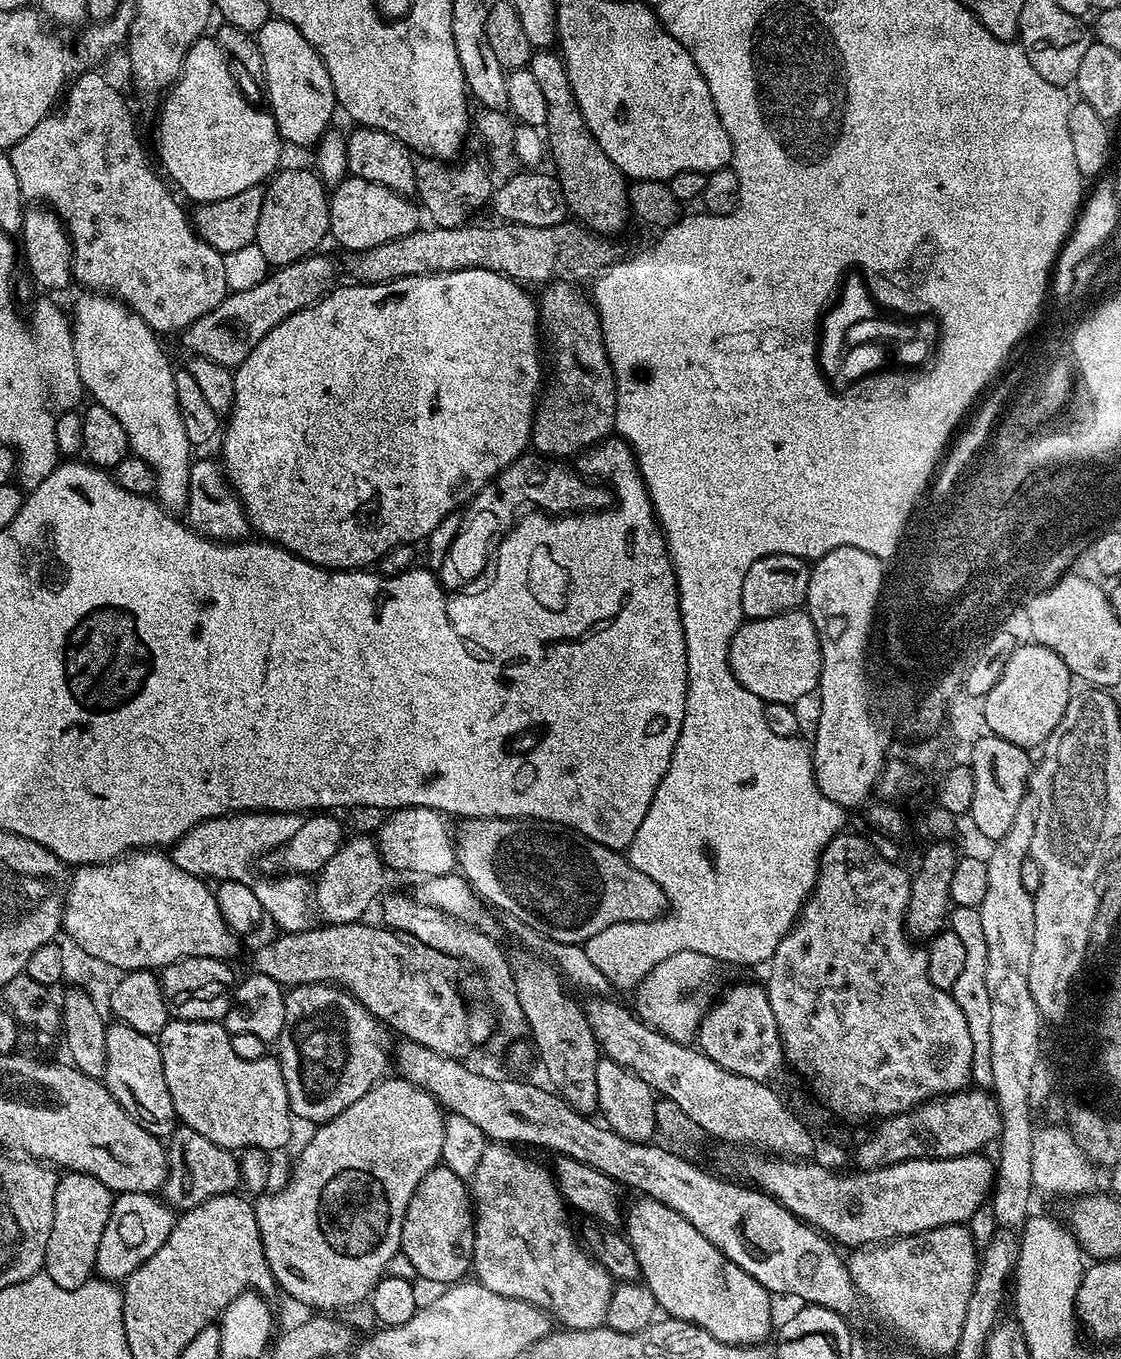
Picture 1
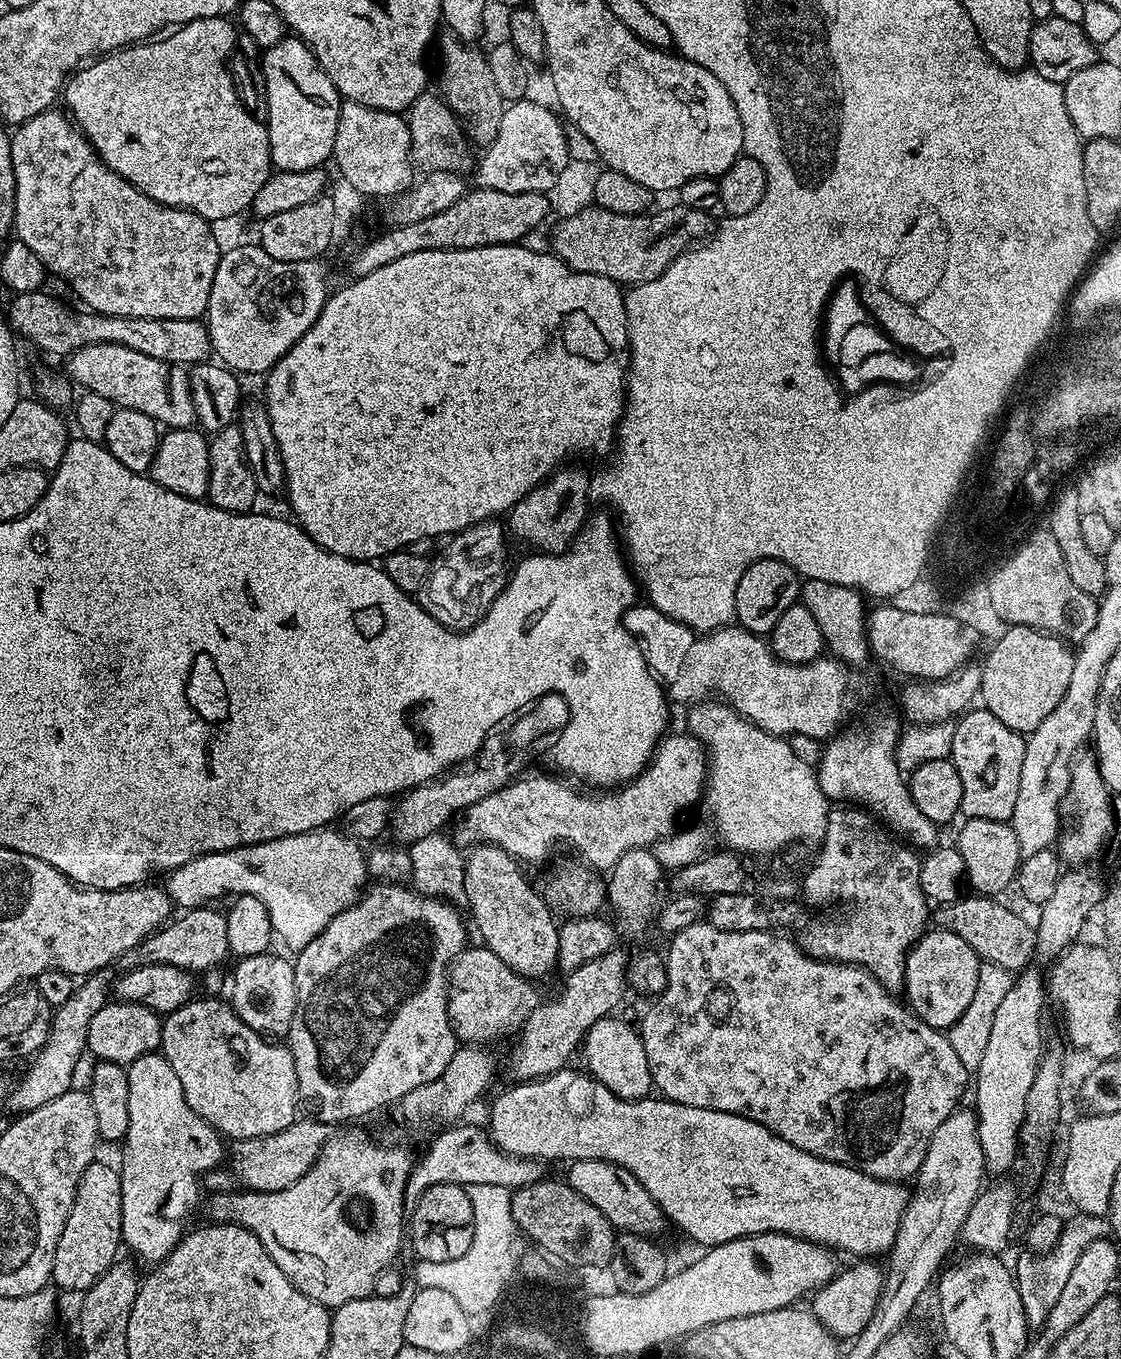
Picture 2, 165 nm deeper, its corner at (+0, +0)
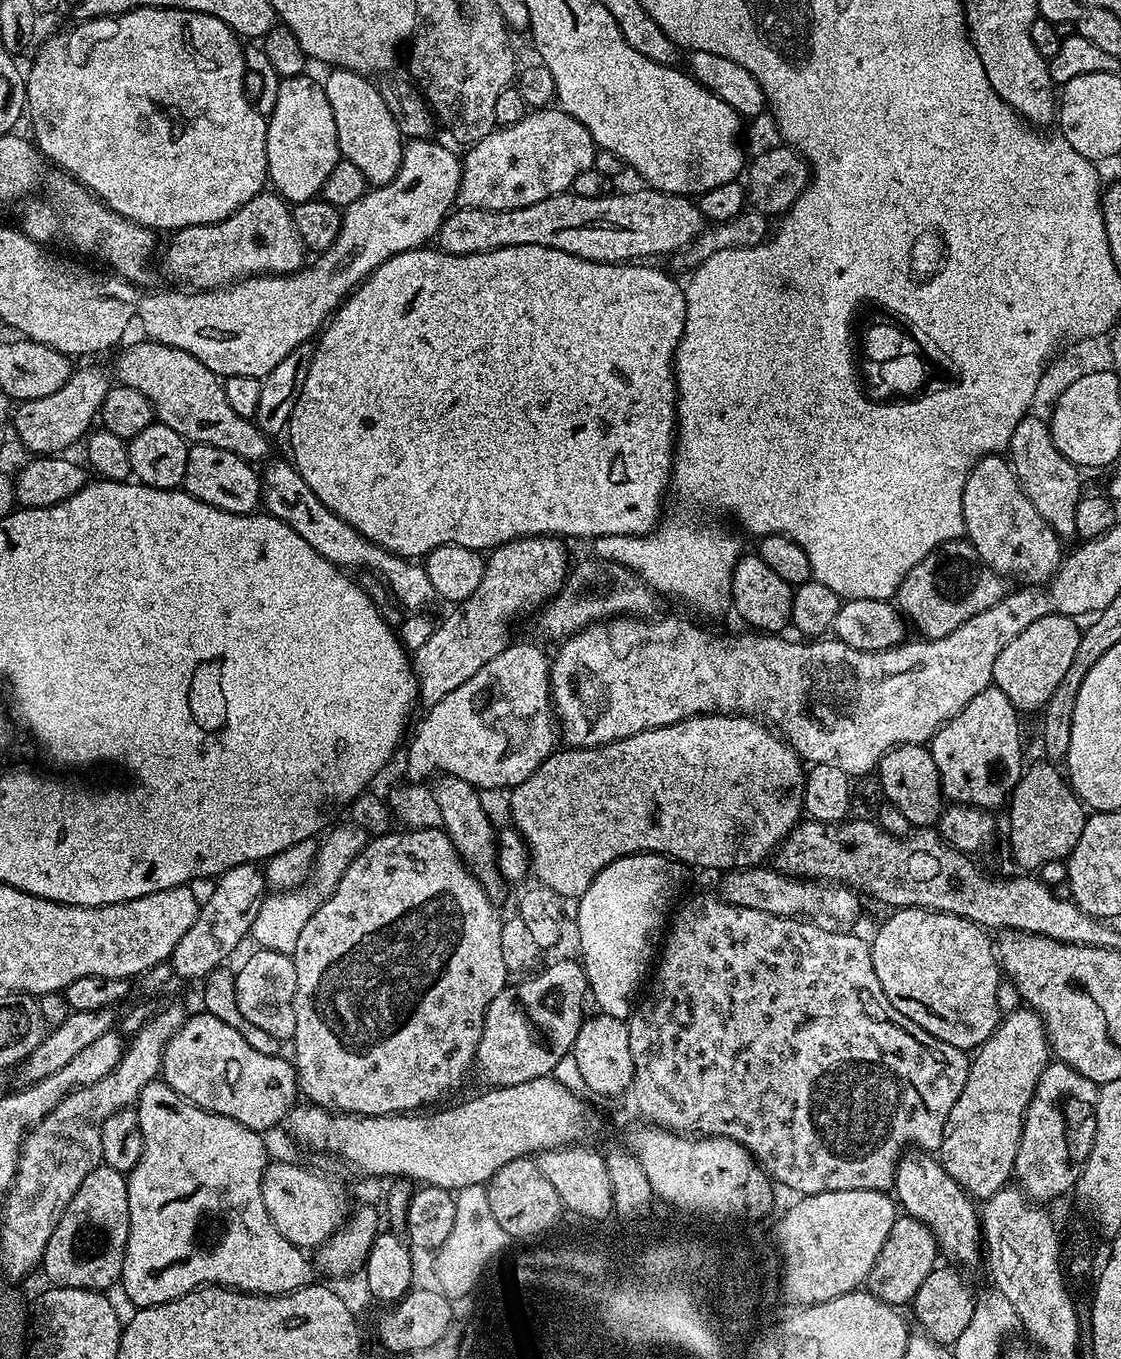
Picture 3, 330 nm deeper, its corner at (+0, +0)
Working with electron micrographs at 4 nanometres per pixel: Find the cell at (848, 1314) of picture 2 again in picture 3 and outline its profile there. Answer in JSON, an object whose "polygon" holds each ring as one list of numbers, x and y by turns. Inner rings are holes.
{"polygon":[[907,1214,897,1215,894,1226,890,1226,886,1242,882,1242,882,1250,874,1262,872,1272,868,1275,867,1291,893,1306,911,1305,918,1294,918,1286,922,1286,932,1269,937,1267,936,1256,938,1257,936,1235,914,1217]]}

